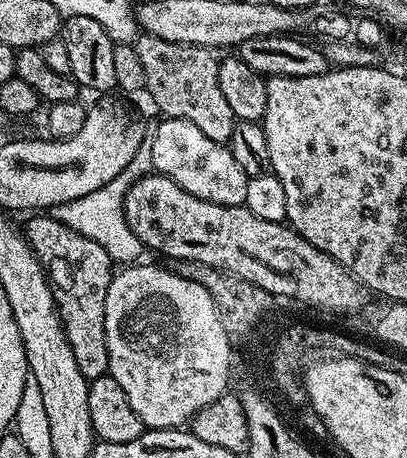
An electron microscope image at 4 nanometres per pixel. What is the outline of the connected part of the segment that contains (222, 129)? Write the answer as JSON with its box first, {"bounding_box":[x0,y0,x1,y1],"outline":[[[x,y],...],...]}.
{"bounding_box":[134,34,238,144],"outline":[[[141,34],[134,46],[146,69],[146,95],[156,102],[161,111],[159,114],[169,119],[190,121],[190,125],[198,125],[210,141],[227,144],[238,120],[218,85],[220,59],[212,56],[215,54],[209,48],[162,41],[162,37],[153,35]]]}

